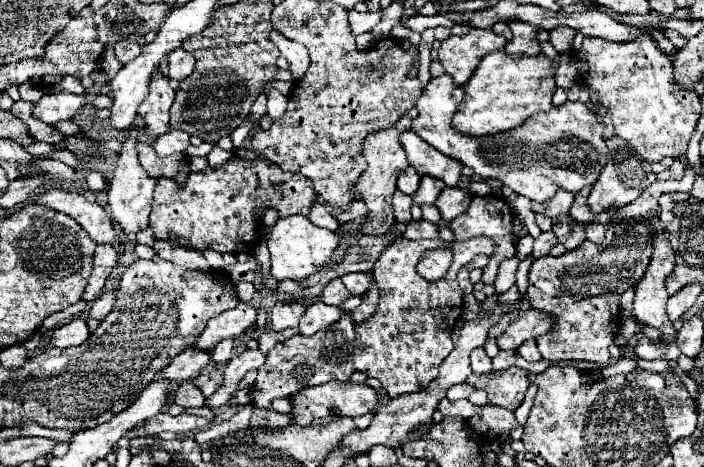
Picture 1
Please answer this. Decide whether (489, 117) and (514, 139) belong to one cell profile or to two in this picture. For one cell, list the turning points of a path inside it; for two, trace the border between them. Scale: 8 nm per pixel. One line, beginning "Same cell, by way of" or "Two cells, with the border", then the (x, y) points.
Two cells, with the border (470, 137), (492, 137), (494, 134), (508, 132), (508, 130), (524, 125), (524, 122), (527, 122), (528, 118), (531, 117)

